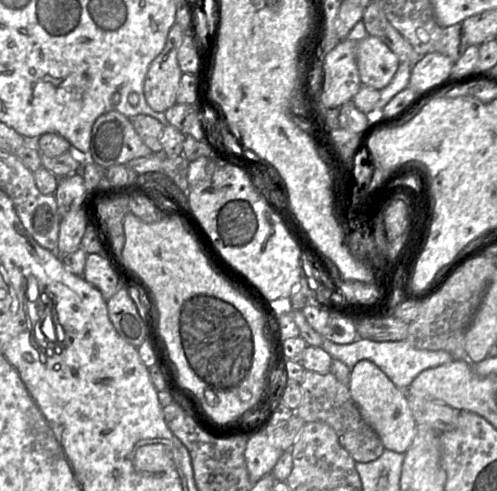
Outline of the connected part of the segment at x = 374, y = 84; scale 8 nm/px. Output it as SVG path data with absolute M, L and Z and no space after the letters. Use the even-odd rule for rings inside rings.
M368 35L357 44L356 63L362 86L380 91L394 78L400 60L379 38Z

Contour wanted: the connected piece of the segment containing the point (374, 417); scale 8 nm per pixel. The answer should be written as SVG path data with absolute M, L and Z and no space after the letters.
M361 360L351 369L347 386L361 417L379 436L384 448L397 453L406 453L413 441L417 424L409 407L405 390L396 387L369 360Z

